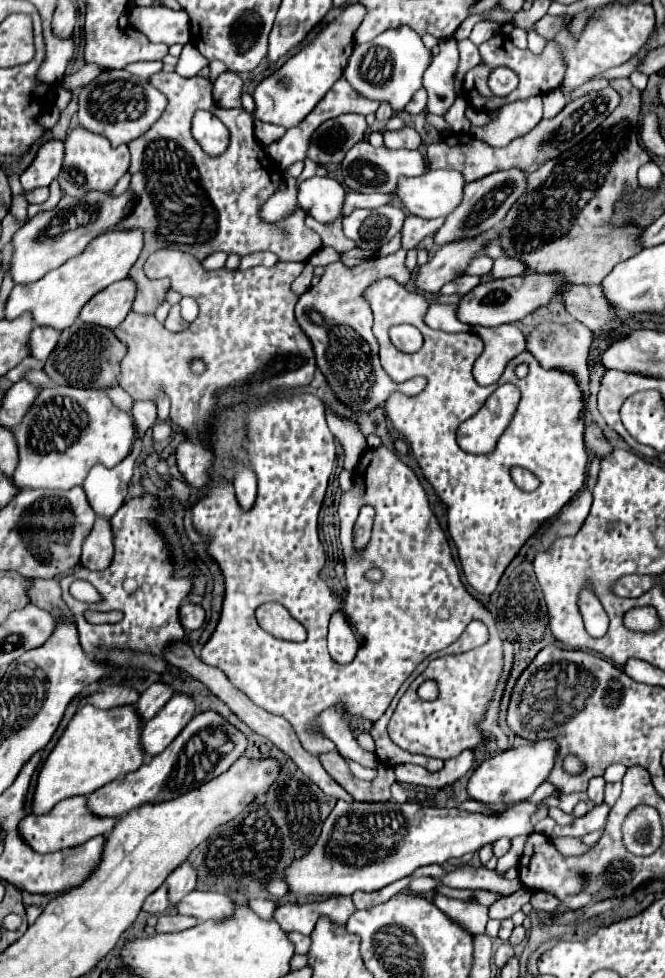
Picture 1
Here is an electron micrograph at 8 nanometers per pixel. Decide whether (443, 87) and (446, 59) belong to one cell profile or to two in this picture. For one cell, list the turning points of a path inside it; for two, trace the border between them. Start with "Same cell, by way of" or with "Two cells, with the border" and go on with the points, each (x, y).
Same cell, by way of (442, 74)

